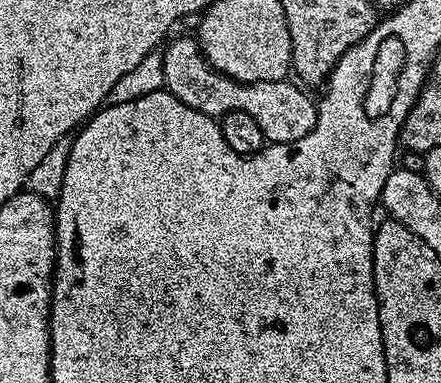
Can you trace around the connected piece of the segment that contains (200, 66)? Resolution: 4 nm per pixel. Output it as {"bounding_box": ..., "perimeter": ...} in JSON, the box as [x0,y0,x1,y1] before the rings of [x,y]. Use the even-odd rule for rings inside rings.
{"bounding_box":[163,36,317,145],"perimeter":[[[192,36],[175,37],[163,49],[164,88],[175,95],[175,99],[187,103],[187,107],[195,107],[195,111],[214,119],[225,117],[231,111],[243,111],[259,123],[259,131],[263,131],[266,142],[275,145],[295,143],[295,139],[303,139],[303,135],[315,127],[317,101],[309,98],[300,84],[286,79],[245,85],[213,69]]]}

